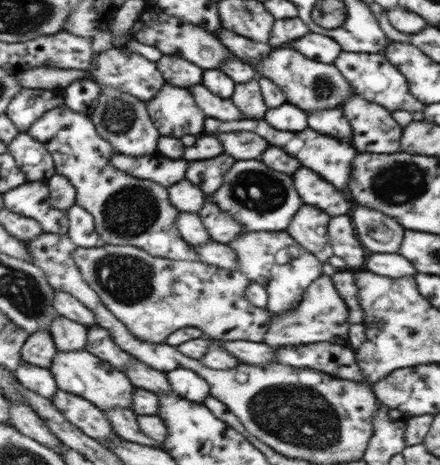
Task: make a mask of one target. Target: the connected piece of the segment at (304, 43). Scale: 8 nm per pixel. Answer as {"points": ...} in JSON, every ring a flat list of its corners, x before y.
{"points":[[310,32,310,34,306,34,290,44,284,44,284,46,298,50,306,58,326,64,333,64,340,52,343,51,341,46,332,38,322,36,322,34,314,34,314,32]]}

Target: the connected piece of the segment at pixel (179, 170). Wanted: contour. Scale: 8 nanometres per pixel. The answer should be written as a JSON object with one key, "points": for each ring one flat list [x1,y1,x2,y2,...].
{"points":[[117,153,110,158,110,165,132,177,152,181,168,188,184,178,188,162,186,160,170,160,170,158,156,156,156,154,136,158,136,156]]}

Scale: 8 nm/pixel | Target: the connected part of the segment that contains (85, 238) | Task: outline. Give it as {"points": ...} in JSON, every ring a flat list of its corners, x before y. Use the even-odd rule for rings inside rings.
{"points":[[74,204,66,211,69,219,69,231,67,235,78,247,101,247,105,242,97,233,95,221,84,208]]}

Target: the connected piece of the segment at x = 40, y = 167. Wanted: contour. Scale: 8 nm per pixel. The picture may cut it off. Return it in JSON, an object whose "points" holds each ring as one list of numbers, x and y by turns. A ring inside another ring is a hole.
{"points":[[28,132,19,133,9,145,10,155,14,156,16,165,26,173,26,181,47,181,55,174,54,160,44,144,30,137]]}

